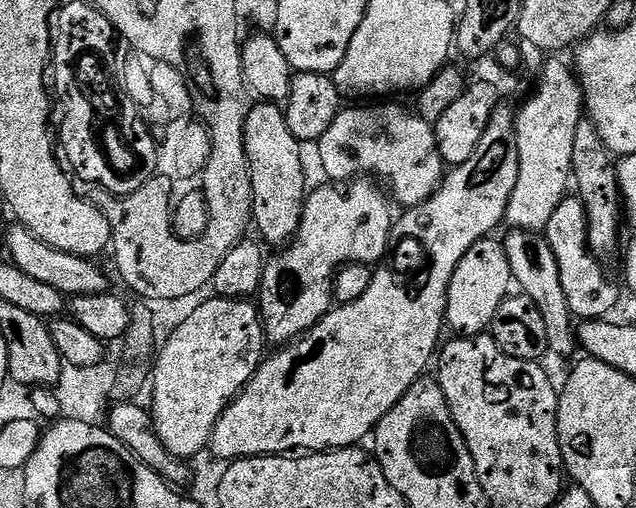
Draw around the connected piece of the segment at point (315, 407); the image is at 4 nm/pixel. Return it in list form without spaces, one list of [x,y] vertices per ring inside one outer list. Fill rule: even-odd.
[[[506,105],[496,107],[473,157],[451,167],[426,201],[406,208],[403,216],[392,222],[389,254],[378,268],[380,271],[372,274],[369,289],[365,289],[362,297],[332,306],[326,317],[298,339],[280,346],[272,359],[271,356],[264,358],[254,377],[216,419],[209,436],[210,454],[234,461],[252,455],[314,453],[362,444],[362,439],[374,432],[381,417],[405,397],[416,381],[424,378],[426,371],[423,370],[430,363],[432,366],[436,358],[441,343],[439,334],[445,331],[447,290],[457,265],[461,265],[461,257],[465,257],[477,241],[494,236],[499,222],[506,220],[509,197],[513,197],[519,172],[515,116],[516,112]]]

